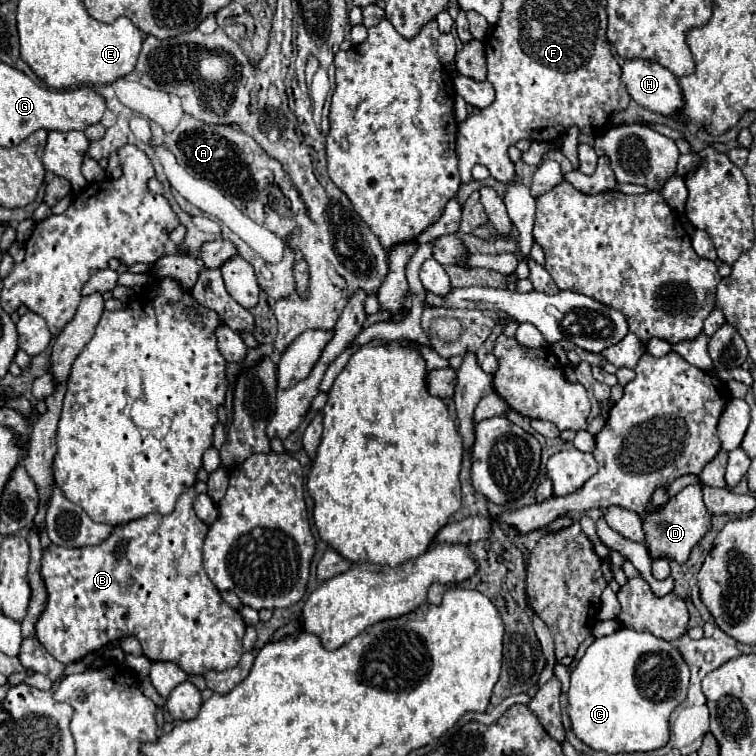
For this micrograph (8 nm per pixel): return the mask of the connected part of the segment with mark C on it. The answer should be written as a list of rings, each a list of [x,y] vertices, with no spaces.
[[[623,626],[609,636],[597,638],[571,672],[571,688],[567,696],[573,732],[593,750],[605,750],[609,754],[657,750],[669,742],[669,716],[685,700],[687,684],[689,666],[671,642]]]

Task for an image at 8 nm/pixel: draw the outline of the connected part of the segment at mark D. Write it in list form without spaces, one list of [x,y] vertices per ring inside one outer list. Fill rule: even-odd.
[[[685,486],[679,494],[671,496],[667,504],[659,508],[649,508],[641,516],[641,522],[643,522],[643,532],[645,532],[643,544],[649,550],[651,558],[671,558],[677,564],[685,564],[693,546],[711,528],[711,514],[703,502],[703,488]]]

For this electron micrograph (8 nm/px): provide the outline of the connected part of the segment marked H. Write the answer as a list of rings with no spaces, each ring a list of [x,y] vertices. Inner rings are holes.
[[[633,58],[621,66],[621,82],[629,96],[643,108],[677,118],[683,106],[677,76],[653,60]]]

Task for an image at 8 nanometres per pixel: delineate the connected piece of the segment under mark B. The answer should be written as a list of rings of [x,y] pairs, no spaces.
[[[185,492],[171,514],[149,514],[145,518],[131,520],[125,526],[113,526],[109,538],[97,546],[63,548],[51,544],[43,550],[41,560],[41,576],[45,580],[49,600],[37,622],[37,640],[63,664],[77,662],[111,642],[135,636],[149,660],[173,662],[187,674],[207,674],[209,670],[227,670],[237,666],[243,654],[241,638],[247,626],[241,614],[221,600],[219,590],[209,582],[203,570],[201,548],[205,534],[207,526],[197,518],[191,494]]]

